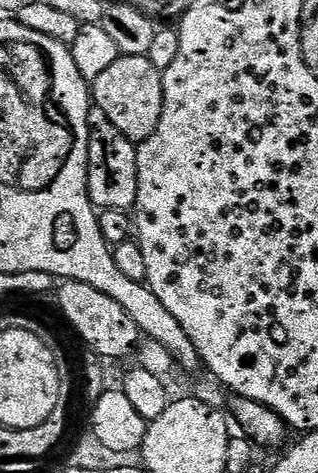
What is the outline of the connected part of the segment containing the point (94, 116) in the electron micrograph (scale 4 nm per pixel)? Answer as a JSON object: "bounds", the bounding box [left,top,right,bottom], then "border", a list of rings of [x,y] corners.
{"bounds":[88,107,138,210],"border":[[[95,107],[88,111],[88,198],[97,210],[131,210],[138,195],[138,155],[136,145]]]}

